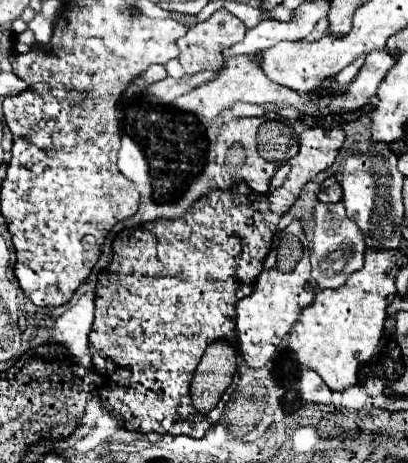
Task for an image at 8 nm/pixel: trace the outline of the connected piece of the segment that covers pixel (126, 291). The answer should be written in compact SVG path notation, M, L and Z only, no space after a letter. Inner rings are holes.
M307 128L299 134L299 154L287 160L287 166L281 166L275 172L271 190L267 194L251 192L243 182L227 190L215 188L213 192L201 196L181 218L145 222L141 226L125 228L117 234L113 240L113 258L109 270L103 270L103 274L97 276L95 322L89 334L89 348L93 356L93 368L107 376L107 382L101 386L101 396L107 400L107 406L125 420L129 430L203 438L203 434L221 420L223 402L219 402L219 406L215 406L215 410L209 414L197 414L191 406L189 384L193 372L209 342L217 338L233 338L237 320L235 306L253 290L255 278L263 268L263 260L271 250L281 216L289 210L291 202L297 200L301 188L315 174L333 164L343 140L345 134L339 128ZM283 174L289 174L289 186L285 184Z

